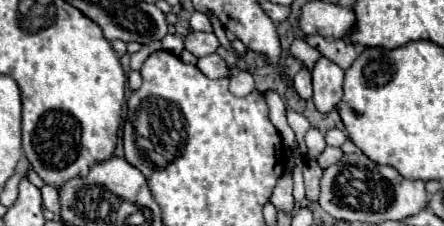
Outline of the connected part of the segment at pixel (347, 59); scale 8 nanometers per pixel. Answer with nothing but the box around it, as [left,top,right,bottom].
[304,35,358,71]

